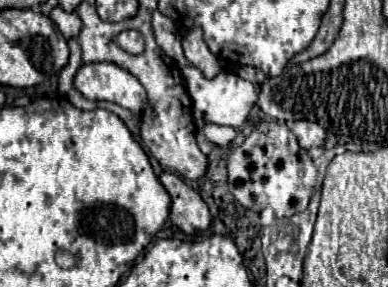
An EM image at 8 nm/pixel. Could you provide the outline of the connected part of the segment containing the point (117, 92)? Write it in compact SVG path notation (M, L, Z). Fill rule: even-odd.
M114 63L82 65L76 73L74 87L90 101L112 101L140 115L146 103L146 91L140 81Z

